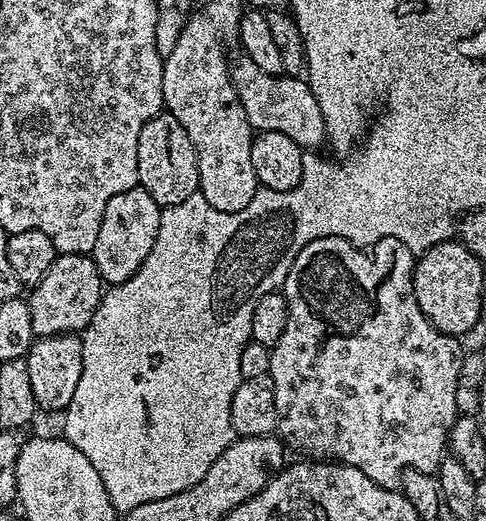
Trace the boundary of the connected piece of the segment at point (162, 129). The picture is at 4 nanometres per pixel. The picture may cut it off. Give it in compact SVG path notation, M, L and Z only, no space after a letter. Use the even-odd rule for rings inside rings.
M169 112L152 116L140 128L140 140L136 144L136 160L138 161L138 186L156 200L160 207L184 204L193 194L199 193L198 161L192 148L192 140L188 140L188 132L184 132L184 124L176 120Z

